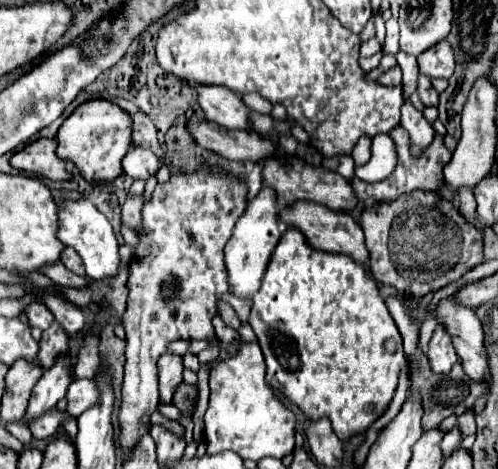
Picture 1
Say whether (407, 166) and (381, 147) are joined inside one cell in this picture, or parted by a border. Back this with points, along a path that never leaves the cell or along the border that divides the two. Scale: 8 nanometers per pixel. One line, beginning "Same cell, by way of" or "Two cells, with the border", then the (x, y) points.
Two cells, with the border (355, 177), (364, 182), (374, 183), (388, 178), (394, 172), (397, 164), (397, 154), (394, 141), (391, 141), (389, 133)

